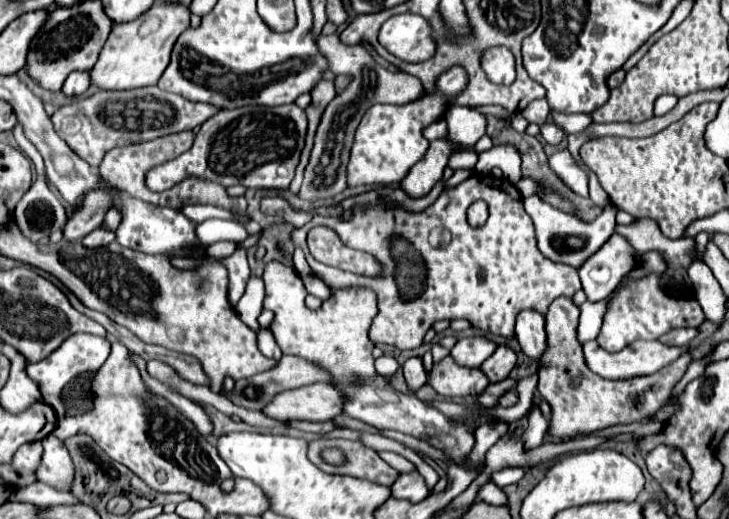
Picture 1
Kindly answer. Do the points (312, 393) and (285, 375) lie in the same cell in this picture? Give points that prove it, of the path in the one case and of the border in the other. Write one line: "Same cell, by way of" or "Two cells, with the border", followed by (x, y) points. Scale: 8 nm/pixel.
Two cells, with the border (261, 411), (271, 400), (273, 400), (273, 398), (279, 392), (289, 391), (291, 388), (305, 387), (307, 384), (332, 383)

